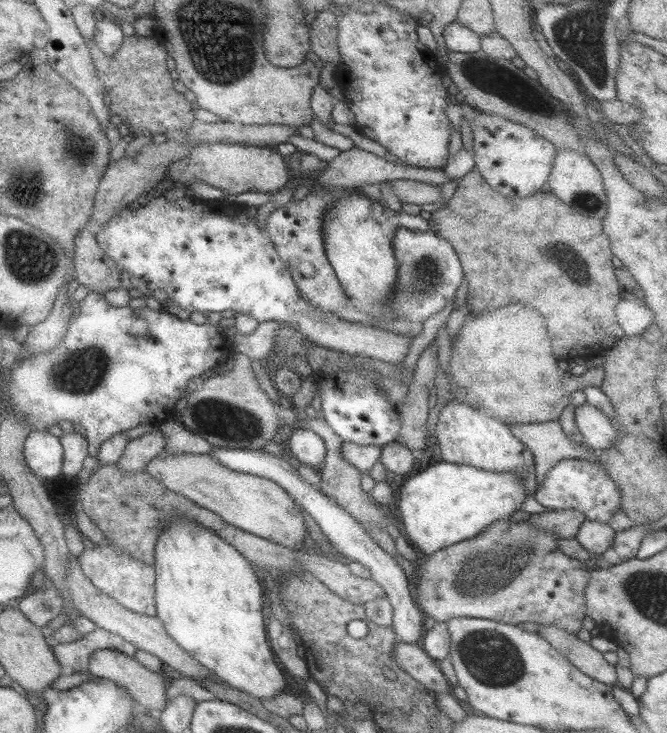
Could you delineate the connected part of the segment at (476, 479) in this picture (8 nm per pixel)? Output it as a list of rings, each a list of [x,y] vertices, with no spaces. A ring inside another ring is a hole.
[[[438,460],[405,481],[400,492],[400,514],[410,544],[423,559],[447,546],[474,538],[495,520],[507,520],[520,510],[527,490],[516,473],[497,473]]]

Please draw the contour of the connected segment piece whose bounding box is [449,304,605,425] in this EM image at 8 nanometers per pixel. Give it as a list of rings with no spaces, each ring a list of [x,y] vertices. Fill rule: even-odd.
[[[522,304],[502,306],[494,312],[494,332],[492,316],[467,317],[462,328],[453,341],[452,359],[450,359],[451,376],[464,395],[476,401],[476,405],[488,410],[492,416],[504,424],[530,424],[556,420],[571,402],[573,392],[585,387],[600,387],[605,377],[603,366],[593,367],[579,376],[572,375],[558,367],[558,360],[552,356],[552,340],[546,332],[546,322],[536,314],[534,308]]]

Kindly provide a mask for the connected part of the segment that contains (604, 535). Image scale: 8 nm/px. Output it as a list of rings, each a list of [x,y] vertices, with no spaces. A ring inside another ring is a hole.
[[[586,519],[575,539],[591,554],[602,556],[614,544],[615,534],[608,523]]]

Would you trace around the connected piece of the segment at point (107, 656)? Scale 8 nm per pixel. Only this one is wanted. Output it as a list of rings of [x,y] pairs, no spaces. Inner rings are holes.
[[[110,649],[96,650],[88,664],[92,676],[107,678],[123,686],[148,711],[160,714],[168,702],[168,684],[161,673],[144,668],[135,658]]]

